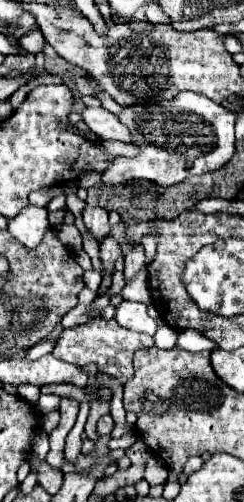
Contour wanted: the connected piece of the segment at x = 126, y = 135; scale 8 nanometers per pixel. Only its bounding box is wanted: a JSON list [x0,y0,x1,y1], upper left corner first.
[82,106,130,142]

